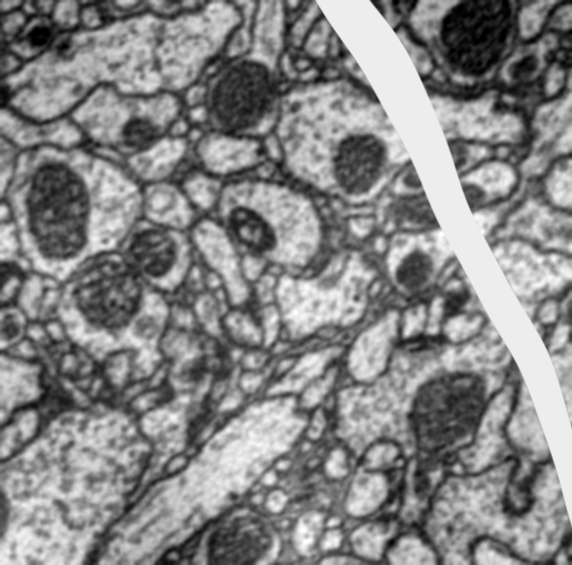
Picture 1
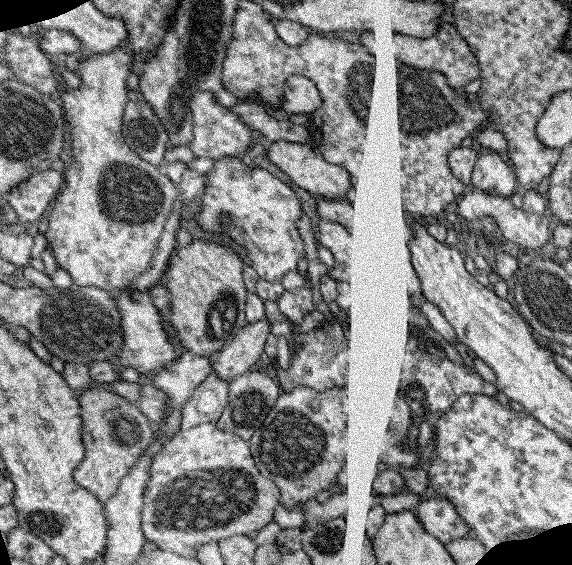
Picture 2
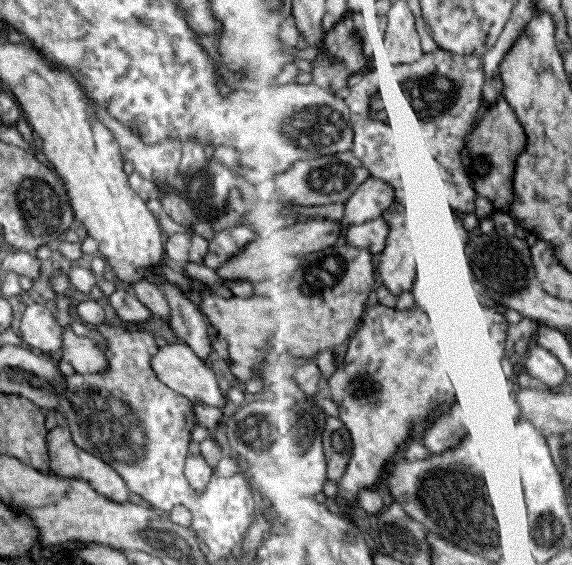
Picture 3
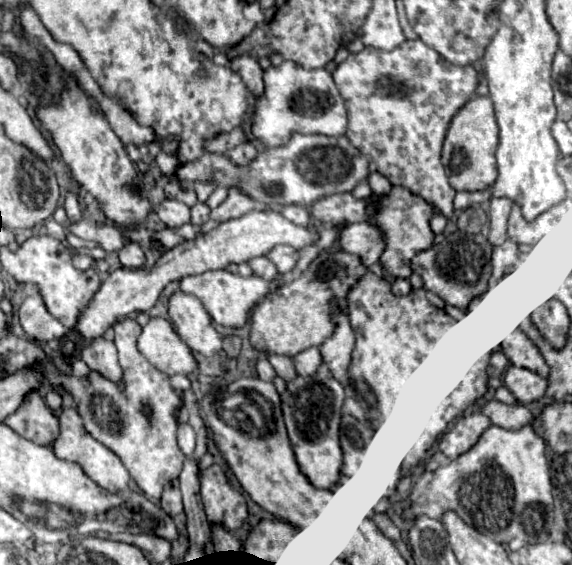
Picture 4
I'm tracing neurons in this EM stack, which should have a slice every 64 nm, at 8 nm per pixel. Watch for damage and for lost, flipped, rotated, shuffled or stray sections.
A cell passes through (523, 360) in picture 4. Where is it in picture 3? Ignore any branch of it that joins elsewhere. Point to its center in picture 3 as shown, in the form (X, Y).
(552, 340)

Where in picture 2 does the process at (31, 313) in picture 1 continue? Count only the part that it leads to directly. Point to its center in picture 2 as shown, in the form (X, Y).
(286, 519)

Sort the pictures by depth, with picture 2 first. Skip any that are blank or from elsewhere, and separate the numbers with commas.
2, 1, 3, 4

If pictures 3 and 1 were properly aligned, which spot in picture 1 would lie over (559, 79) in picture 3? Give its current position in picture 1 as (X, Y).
(39, 63)

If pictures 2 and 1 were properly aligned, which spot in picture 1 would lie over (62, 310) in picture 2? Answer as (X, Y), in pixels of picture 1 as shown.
(260, 83)

